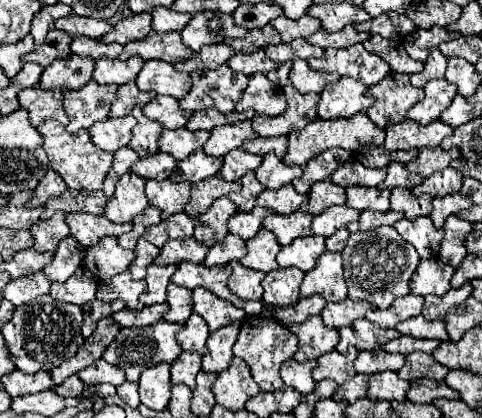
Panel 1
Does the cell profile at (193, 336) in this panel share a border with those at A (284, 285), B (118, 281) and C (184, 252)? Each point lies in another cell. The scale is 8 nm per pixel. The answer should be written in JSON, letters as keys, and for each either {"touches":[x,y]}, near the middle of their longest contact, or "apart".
{"A":"apart","B":"apart","C":"apart"}

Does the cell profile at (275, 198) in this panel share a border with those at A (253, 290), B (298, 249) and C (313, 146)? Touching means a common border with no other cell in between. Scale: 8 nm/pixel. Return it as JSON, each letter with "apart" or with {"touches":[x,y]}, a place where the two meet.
{"A":"apart","B":"apart","C":"apart"}

